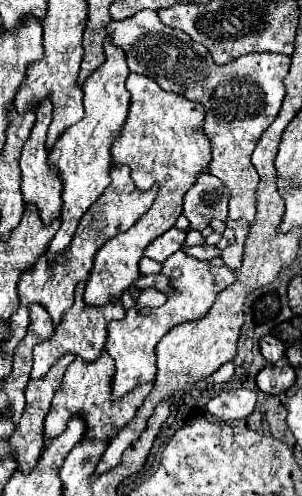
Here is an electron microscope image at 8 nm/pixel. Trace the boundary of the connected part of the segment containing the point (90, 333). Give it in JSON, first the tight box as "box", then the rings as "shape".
{"box":[31,283,125,379],"shape":[[[79,283],[75,287],[75,303],[73,307],[61,317],[61,323],[57,325],[55,333],[51,339],[39,343],[33,349],[33,371],[31,371],[31,379],[37,377],[45,377],[45,373],[51,369],[51,365],[65,353],[75,353],[81,355],[85,361],[95,361],[101,355],[101,349],[105,347],[105,337],[107,337],[107,323],[115,321],[115,319],[123,319],[125,317],[125,309],[121,305],[121,299],[101,305],[101,307],[89,307],[83,301],[83,289],[85,283]]]}

